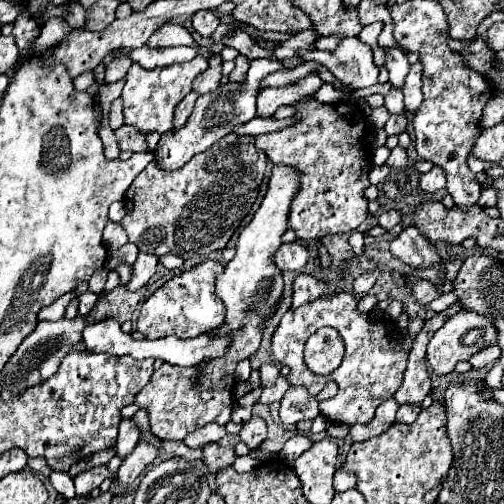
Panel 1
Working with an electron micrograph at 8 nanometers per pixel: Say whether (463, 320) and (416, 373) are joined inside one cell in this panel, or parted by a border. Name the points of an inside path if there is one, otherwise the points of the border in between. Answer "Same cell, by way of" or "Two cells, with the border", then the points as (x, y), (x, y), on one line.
Two cells, with the border (430, 373), (425, 362), (427, 342), (447, 319)

